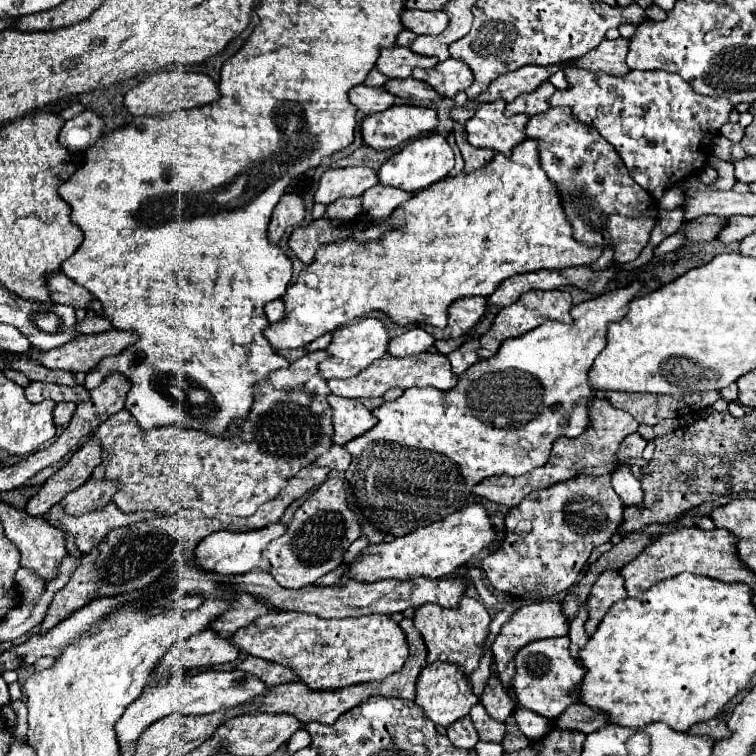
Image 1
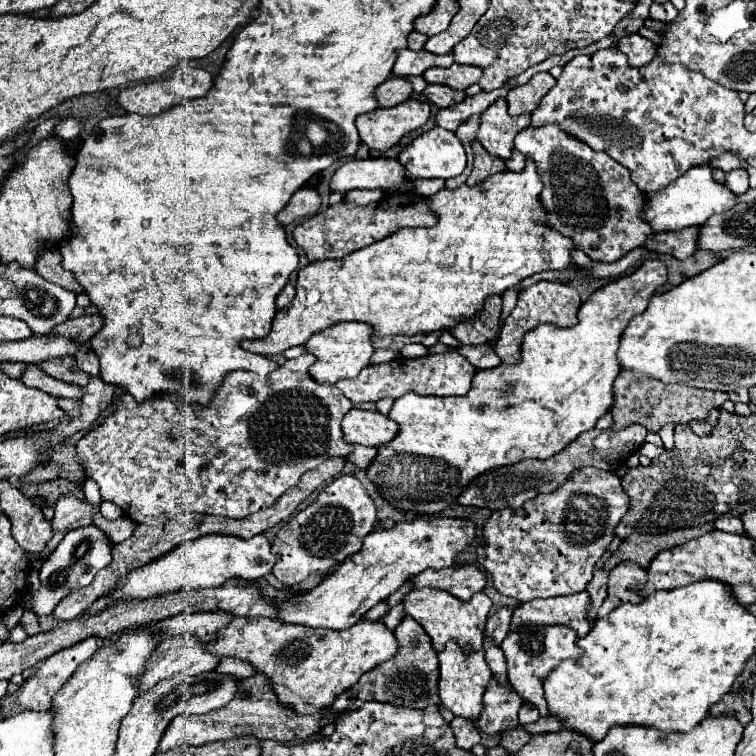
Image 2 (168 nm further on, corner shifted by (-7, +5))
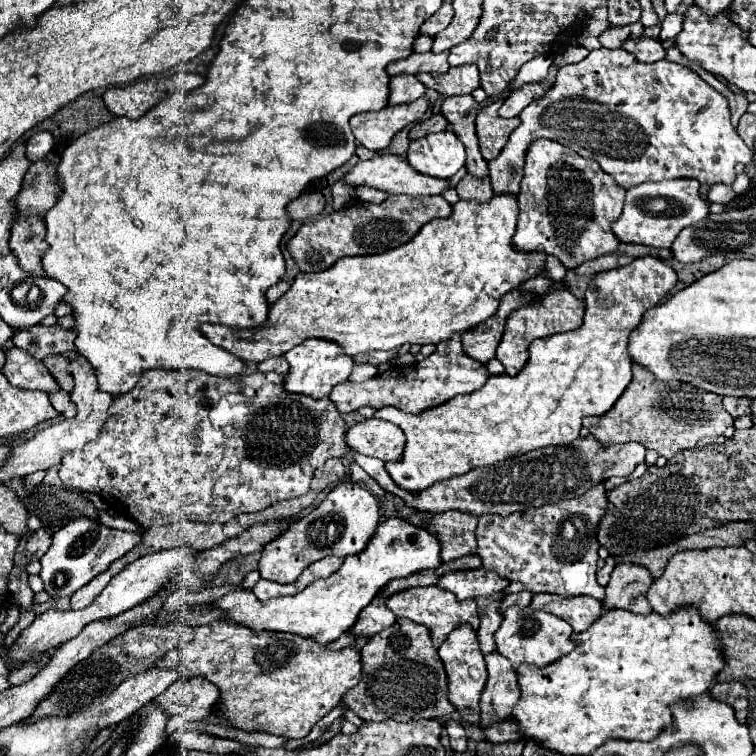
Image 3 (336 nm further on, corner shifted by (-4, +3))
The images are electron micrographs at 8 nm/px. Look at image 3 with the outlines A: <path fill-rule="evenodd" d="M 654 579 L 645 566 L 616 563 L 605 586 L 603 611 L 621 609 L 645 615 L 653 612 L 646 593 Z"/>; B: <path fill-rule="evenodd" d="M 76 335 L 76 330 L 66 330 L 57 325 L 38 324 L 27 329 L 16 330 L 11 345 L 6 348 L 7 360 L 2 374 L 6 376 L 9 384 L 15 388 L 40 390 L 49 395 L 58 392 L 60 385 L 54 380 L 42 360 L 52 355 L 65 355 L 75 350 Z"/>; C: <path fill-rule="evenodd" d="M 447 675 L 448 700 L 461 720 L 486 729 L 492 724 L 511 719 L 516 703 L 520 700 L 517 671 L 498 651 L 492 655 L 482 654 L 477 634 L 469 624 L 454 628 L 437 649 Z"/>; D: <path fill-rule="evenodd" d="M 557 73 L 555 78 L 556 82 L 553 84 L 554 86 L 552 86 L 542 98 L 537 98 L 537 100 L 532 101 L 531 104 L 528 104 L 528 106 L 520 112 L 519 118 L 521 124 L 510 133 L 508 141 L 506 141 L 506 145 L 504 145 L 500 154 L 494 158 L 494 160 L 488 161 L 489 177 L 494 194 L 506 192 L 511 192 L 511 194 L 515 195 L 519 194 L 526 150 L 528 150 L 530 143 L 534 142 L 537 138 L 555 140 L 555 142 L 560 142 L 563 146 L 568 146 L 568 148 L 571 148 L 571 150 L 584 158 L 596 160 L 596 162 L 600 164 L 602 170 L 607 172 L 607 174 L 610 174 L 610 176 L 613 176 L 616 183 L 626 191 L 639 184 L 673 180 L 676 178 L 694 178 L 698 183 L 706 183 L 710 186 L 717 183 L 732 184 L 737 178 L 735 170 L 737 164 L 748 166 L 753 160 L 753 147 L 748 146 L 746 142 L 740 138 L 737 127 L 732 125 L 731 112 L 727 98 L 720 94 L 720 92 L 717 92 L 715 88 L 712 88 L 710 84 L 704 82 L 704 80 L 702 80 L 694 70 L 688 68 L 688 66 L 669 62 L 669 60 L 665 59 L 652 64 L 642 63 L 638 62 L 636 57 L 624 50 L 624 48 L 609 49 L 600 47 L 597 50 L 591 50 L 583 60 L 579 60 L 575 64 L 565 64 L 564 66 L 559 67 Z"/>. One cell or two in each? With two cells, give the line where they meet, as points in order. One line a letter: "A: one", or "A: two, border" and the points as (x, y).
A: one
B: two, border (10, 345), (16, 345), (25, 349), (41, 361)
C: two, border (485, 657), (487, 675), (478, 701), (478, 725)
D: one

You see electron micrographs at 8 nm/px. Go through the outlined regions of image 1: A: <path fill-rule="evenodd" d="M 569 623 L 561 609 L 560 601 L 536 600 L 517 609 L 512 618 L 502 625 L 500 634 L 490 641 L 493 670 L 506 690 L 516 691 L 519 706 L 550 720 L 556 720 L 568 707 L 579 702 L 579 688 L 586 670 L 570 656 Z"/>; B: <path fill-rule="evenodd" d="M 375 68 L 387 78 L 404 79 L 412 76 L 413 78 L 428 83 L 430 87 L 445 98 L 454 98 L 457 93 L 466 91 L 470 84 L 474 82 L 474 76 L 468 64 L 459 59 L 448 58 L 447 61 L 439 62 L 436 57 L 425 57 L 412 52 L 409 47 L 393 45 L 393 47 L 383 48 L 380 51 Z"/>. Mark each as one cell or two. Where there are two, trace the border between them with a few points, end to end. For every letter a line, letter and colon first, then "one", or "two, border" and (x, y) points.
A: two, border (566, 636), (550, 636), (525, 644), (514, 657), (515, 674), (511, 681), (512, 688)
B: two, border (439, 62), (431, 67), (416, 67), (410, 73), (411, 75)

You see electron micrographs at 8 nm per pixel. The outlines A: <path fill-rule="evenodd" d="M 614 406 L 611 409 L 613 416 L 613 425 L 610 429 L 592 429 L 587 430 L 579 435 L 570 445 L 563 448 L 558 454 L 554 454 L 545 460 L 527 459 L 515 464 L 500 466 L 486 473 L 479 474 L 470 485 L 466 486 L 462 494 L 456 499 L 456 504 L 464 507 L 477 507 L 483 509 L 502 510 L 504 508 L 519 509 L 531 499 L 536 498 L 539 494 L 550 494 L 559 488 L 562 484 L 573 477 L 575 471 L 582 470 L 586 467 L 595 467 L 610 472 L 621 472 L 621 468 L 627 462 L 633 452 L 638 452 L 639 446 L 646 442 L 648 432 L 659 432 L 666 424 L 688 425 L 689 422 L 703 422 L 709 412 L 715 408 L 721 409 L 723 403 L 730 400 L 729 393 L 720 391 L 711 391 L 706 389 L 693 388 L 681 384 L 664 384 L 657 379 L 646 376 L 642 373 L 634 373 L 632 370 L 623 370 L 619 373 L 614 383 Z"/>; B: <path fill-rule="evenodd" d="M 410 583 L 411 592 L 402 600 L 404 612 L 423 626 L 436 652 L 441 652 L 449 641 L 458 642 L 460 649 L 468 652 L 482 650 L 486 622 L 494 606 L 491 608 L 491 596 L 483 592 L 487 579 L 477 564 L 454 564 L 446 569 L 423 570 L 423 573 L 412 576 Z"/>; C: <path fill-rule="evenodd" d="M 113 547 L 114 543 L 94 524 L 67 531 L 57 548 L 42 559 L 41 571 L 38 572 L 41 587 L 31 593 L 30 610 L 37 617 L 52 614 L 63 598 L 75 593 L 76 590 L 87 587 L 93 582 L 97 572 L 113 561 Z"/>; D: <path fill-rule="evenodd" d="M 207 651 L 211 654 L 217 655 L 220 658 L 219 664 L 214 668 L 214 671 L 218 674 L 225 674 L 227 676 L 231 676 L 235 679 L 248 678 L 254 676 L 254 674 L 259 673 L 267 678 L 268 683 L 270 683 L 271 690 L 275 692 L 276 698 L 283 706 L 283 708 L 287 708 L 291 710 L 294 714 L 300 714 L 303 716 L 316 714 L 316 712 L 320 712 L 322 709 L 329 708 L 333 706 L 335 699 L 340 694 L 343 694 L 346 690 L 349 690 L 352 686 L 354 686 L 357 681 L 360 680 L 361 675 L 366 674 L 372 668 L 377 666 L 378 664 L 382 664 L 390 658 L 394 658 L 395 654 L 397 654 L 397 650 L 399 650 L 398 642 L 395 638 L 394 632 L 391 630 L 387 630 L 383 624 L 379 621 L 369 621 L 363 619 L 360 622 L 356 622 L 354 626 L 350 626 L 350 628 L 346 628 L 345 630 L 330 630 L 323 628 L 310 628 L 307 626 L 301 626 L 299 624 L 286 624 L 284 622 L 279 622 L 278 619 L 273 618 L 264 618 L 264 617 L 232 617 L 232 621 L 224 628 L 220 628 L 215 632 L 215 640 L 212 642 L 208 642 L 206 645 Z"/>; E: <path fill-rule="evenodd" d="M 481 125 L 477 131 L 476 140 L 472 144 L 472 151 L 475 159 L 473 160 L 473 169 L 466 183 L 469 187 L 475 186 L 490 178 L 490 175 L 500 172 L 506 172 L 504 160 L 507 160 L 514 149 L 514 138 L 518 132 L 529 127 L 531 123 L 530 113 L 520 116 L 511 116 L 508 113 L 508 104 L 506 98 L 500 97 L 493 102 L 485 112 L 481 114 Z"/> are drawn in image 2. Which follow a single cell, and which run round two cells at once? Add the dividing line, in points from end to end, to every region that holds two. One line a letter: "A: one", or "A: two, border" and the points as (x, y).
A: two, border (610, 429), (621, 429), (627, 425), (639, 423), (648, 431)
B: two, border (412, 588), (444, 589), (464, 600), (482, 591)
C: one
D: two, border (220, 659), (225, 656), (243, 659), (256, 672)
E: two, border (476, 140), (491, 154), (500, 157), (503, 161)

